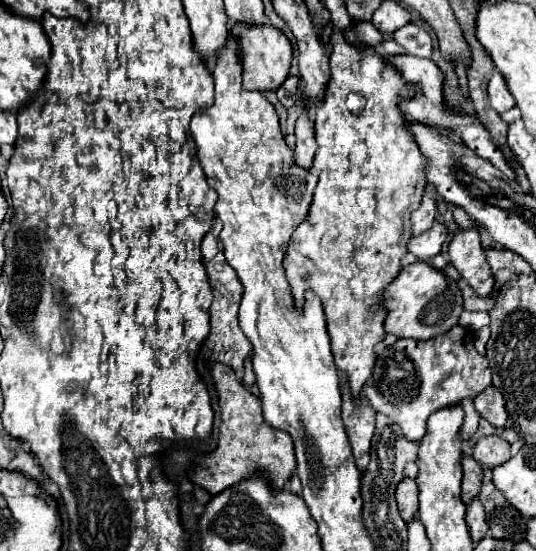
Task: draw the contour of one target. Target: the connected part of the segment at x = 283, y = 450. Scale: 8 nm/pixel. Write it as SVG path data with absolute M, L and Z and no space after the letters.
M215 363L211 371L219 393L219 407L221 407L221 419L223 419L219 445L211 455L203 455L197 461L195 471L191 471L191 481L207 489L211 495L219 495L223 489L229 489L241 483L243 479L257 475L257 471L261 471L267 477L269 487L273 487L275 491L283 489L297 467L293 439L285 431L271 427L263 419L261 399L255 397L249 389L245 389L245 385L237 379L231 367L223 363Z

